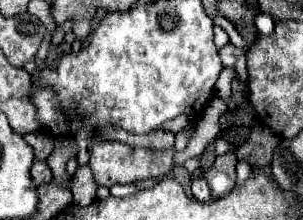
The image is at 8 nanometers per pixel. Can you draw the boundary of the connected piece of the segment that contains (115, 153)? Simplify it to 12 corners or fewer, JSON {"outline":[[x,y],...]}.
{"outline":[[95,144],[89,158],[99,186],[167,176],[175,148]]}

